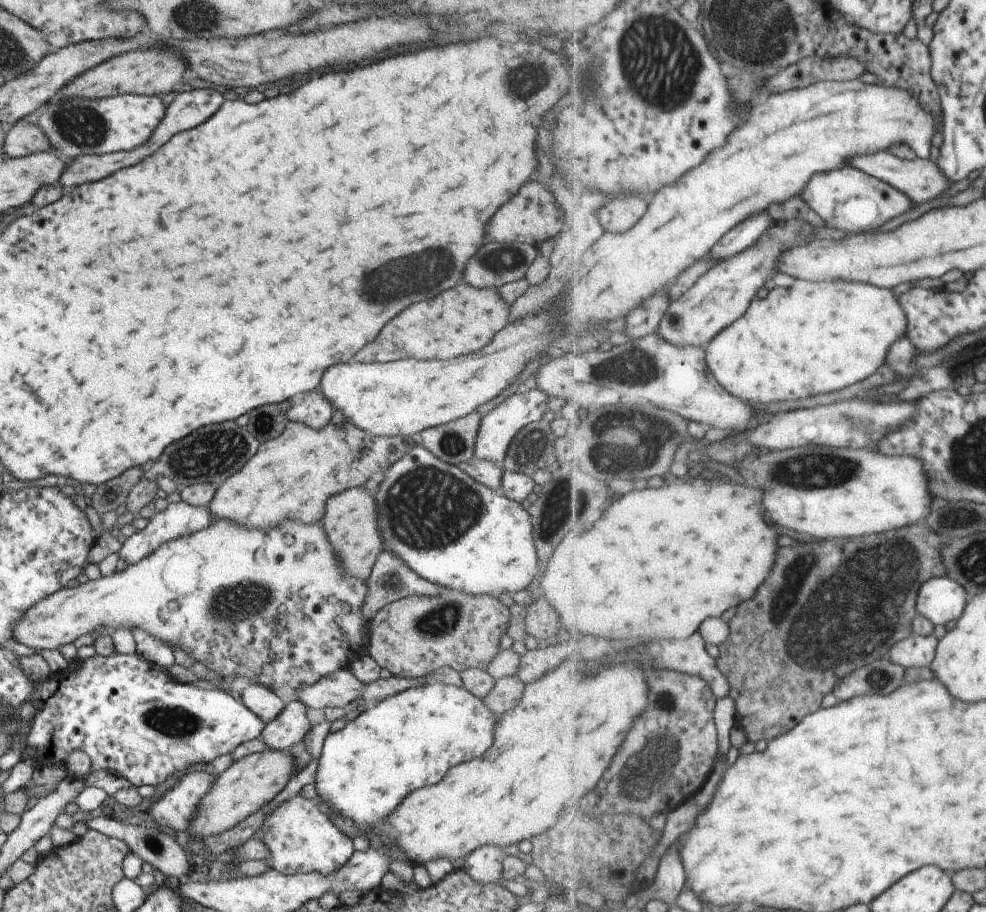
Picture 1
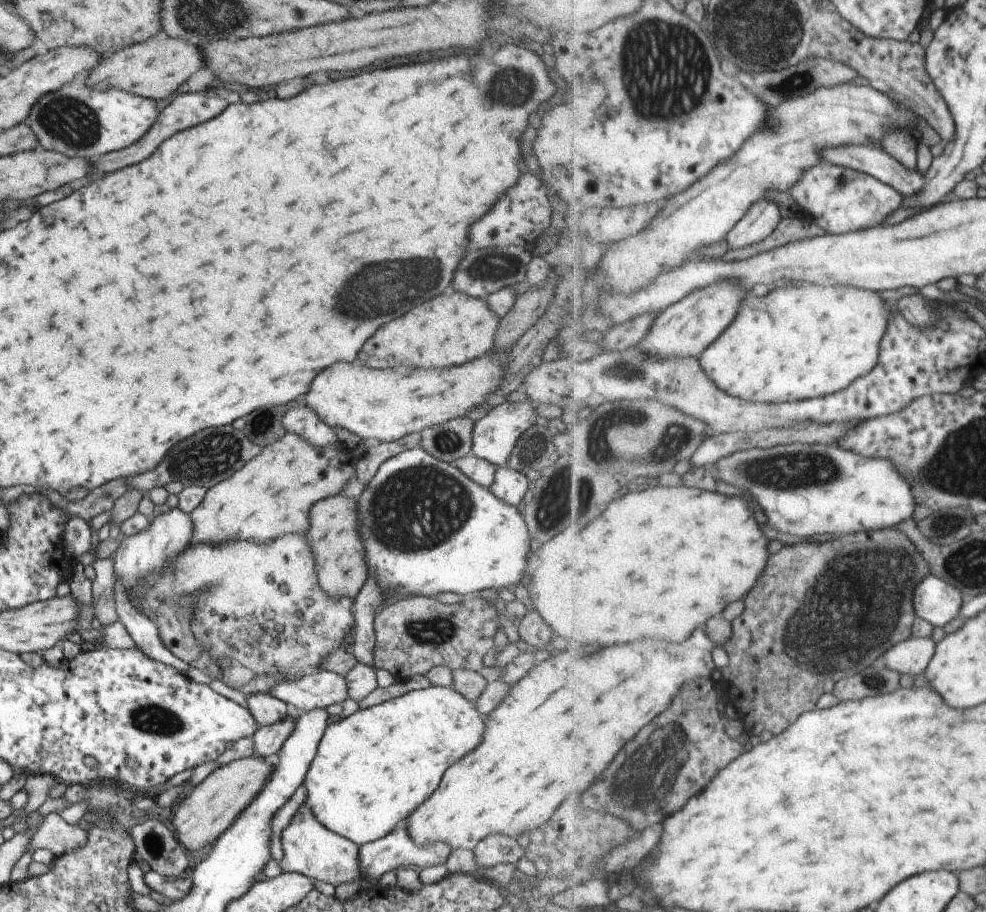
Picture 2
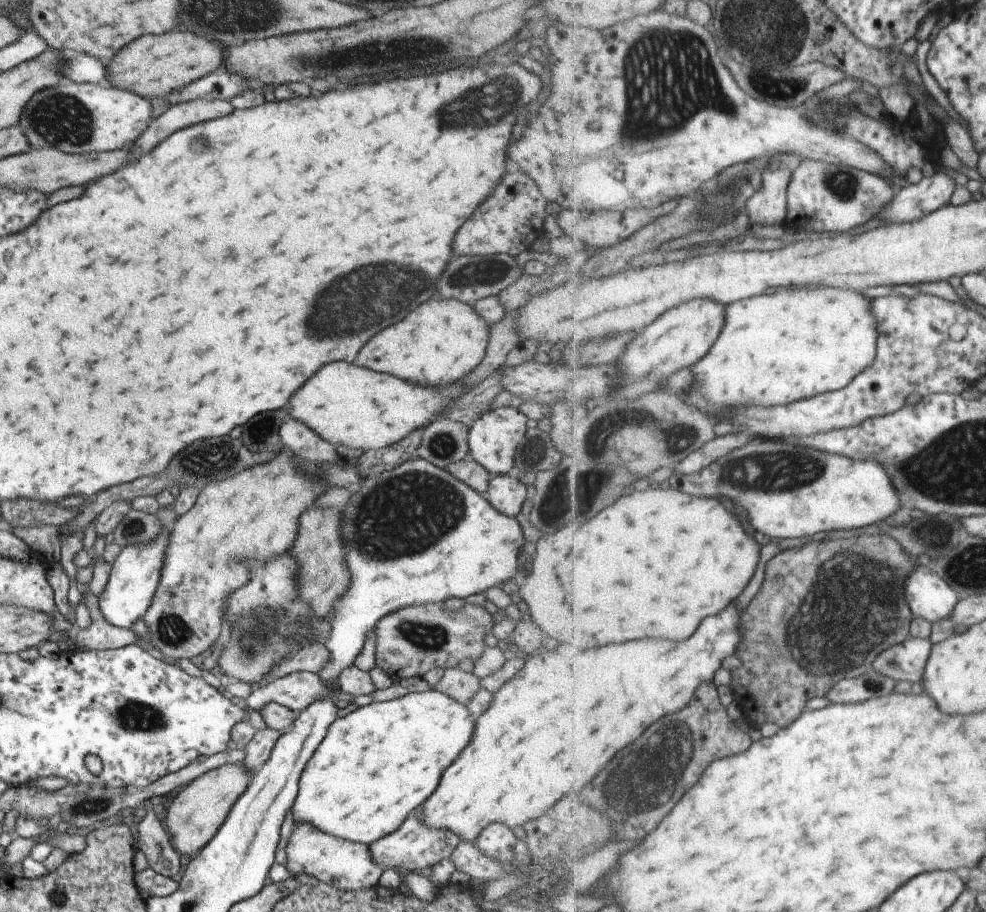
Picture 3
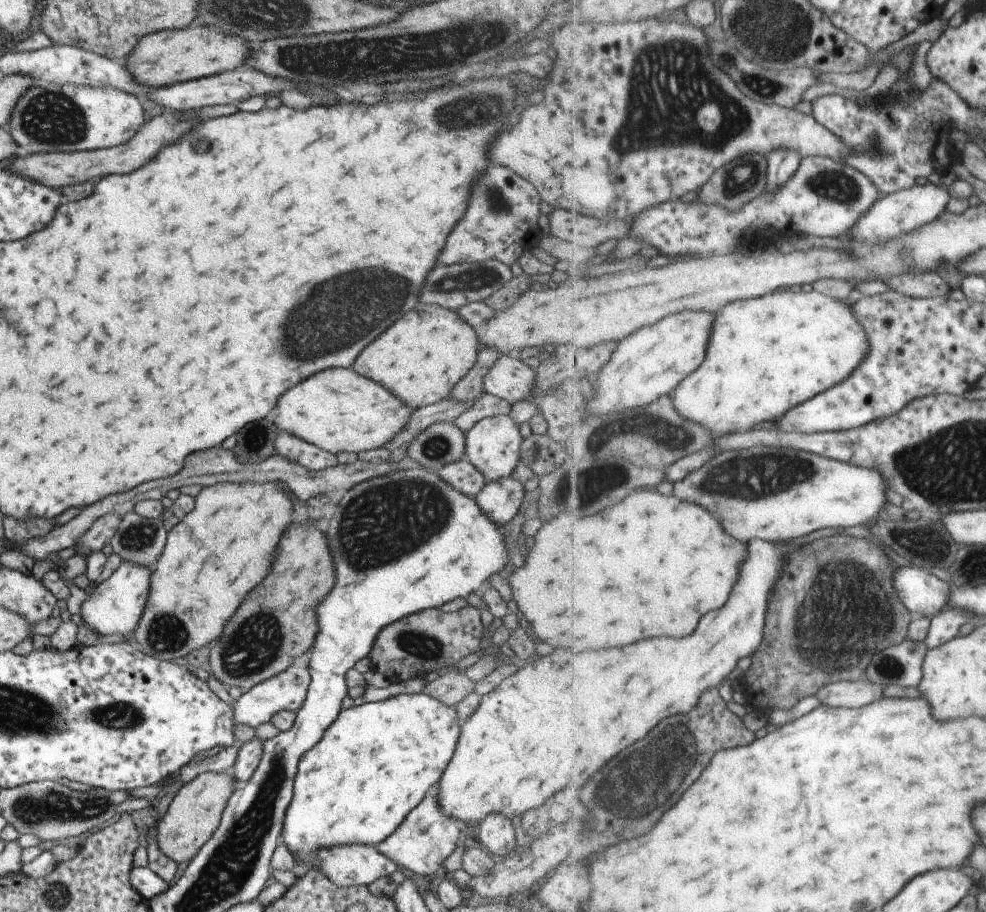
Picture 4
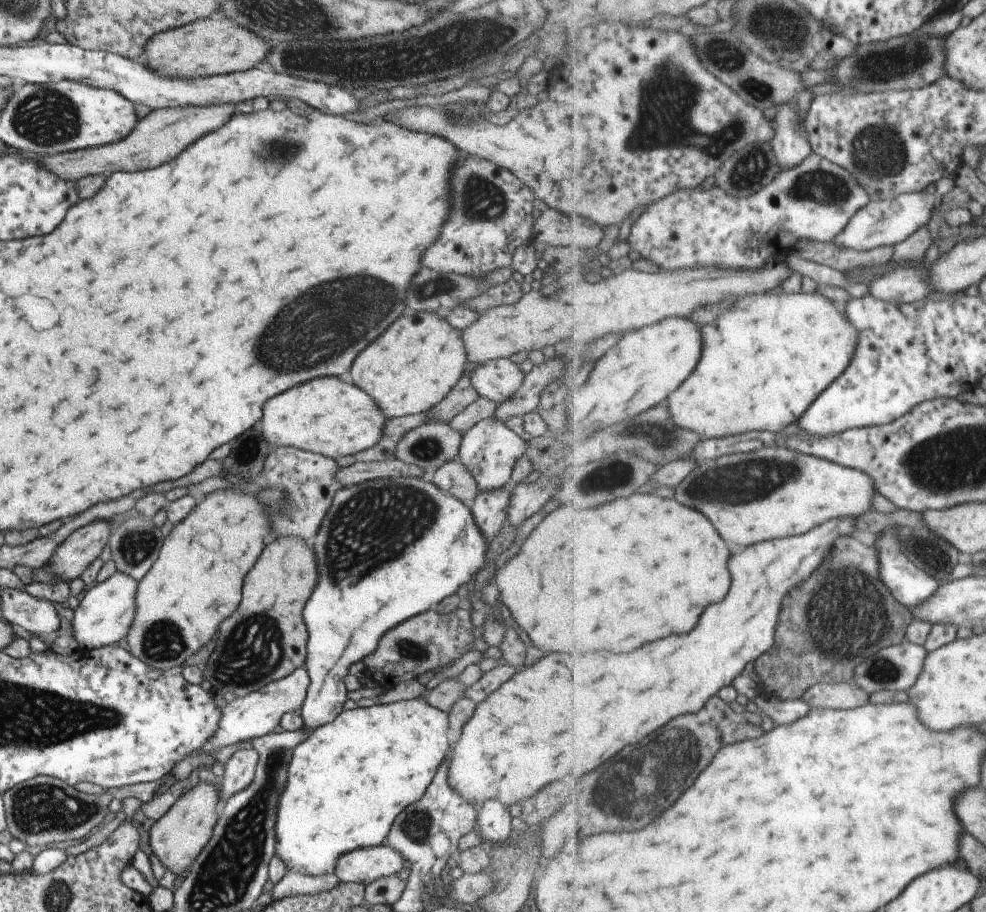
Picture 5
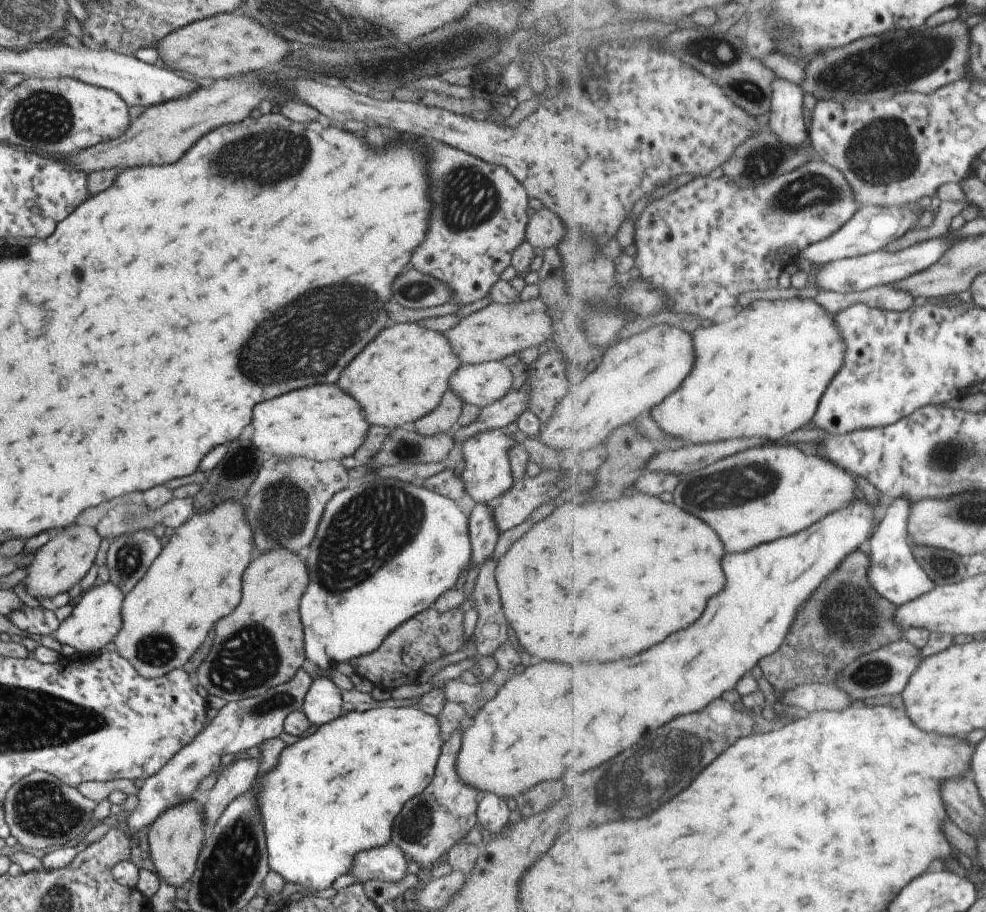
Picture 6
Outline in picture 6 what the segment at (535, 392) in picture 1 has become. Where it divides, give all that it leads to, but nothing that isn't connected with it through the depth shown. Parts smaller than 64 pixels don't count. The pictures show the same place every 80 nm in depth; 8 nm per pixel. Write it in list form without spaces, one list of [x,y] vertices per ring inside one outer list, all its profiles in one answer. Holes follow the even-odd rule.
[[[499,428],[484,430],[460,442],[461,458],[463,459],[460,477],[463,479],[467,494],[465,505],[473,503],[491,504],[512,486],[514,480],[510,472],[507,452],[511,446],[517,444],[511,436],[507,436],[505,433],[505,429]]]

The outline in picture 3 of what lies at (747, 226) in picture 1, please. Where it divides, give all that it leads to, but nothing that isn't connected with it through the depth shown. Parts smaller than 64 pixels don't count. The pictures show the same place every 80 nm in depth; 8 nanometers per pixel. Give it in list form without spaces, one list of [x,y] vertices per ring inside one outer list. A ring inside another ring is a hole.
[[[773,158],[763,172],[763,188],[746,202],[749,227],[745,234],[751,234],[751,226],[783,226],[788,218],[788,186],[796,161]]]

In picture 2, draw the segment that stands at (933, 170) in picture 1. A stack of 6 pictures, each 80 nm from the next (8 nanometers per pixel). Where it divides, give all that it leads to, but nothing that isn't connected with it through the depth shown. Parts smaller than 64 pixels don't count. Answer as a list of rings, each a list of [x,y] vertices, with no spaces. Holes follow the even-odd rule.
[[[877,145],[833,147],[822,153],[822,160],[877,177],[885,184],[896,188],[905,197],[918,195],[928,181],[927,170],[919,166],[917,169],[909,170]]]

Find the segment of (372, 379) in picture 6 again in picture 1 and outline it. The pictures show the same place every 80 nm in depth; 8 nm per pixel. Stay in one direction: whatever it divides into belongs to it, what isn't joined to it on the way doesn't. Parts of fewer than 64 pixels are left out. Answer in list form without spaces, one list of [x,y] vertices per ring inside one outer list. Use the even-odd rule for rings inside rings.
[[[459,281],[453,288],[448,288],[429,300],[422,300],[407,306],[393,320],[389,320],[377,338],[361,348],[361,362],[388,363],[401,359],[414,358],[417,360],[449,360],[459,355],[467,355],[478,351],[493,335],[508,324],[510,306],[494,288],[475,288],[465,281]]]

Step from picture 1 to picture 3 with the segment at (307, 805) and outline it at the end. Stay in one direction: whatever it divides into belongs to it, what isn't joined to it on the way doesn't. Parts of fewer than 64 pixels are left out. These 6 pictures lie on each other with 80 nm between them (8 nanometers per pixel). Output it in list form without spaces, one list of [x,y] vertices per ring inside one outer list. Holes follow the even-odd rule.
[[[297,823],[293,825],[289,837],[287,838],[285,854],[286,860],[284,867],[290,875],[308,874],[316,878],[319,883],[342,891],[371,888],[378,884],[377,879],[381,872],[385,870],[385,867],[376,863],[370,856],[368,853],[368,846],[361,843],[346,841],[345,839],[339,839],[329,833],[315,831],[313,827],[307,827],[305,823],[301,823],[300,826],[298,826]]]

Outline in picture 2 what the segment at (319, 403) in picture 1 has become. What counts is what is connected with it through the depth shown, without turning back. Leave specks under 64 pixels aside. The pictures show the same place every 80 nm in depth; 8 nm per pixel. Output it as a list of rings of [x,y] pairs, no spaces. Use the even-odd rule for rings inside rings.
[[[306,404],[289,410],[281,422],[286,432],[297,433],[312,445],[324,447],[330,444],[335,445],[337,442],[333,429]]]

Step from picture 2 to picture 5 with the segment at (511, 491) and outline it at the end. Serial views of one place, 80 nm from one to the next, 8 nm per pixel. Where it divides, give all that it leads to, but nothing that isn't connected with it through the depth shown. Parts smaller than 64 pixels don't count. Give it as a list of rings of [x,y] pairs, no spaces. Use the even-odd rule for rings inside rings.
[[[508,483],[496,489],[479,491],[468,505],[475,524],[488,543],[506,520],[510,490],[513,486],[515,484]]]

